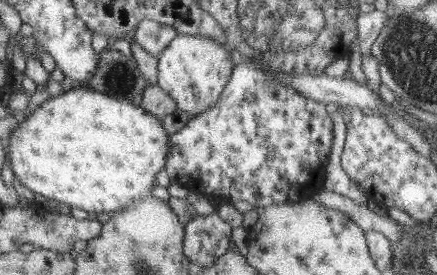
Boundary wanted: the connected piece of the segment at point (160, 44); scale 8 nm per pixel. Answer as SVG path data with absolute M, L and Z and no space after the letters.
M144 20L136 33L136 42L159 59L169 48L169 45L179 36L179 30L171 24L165 24L161 20Z

